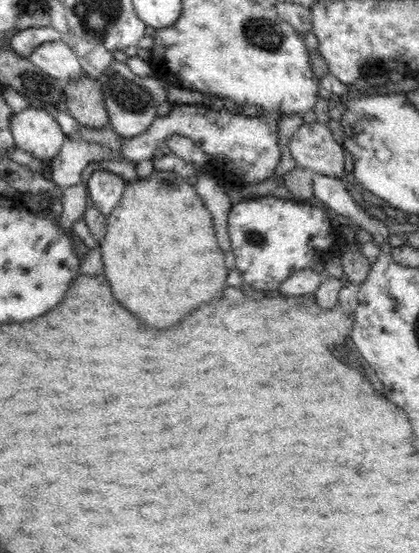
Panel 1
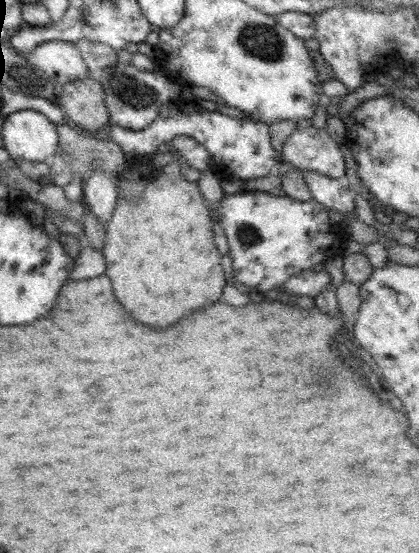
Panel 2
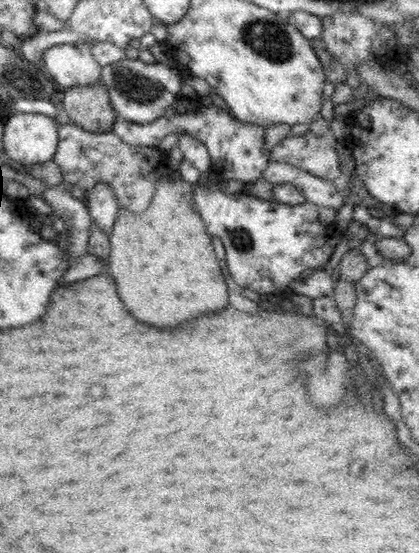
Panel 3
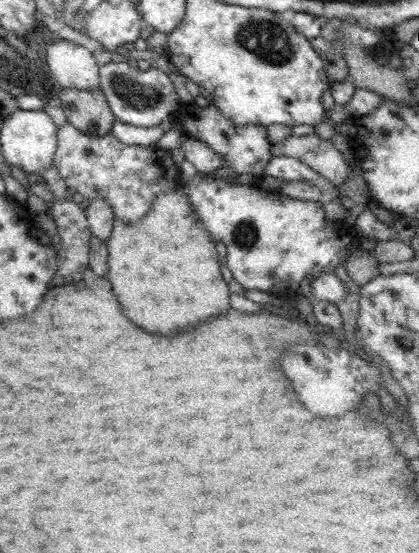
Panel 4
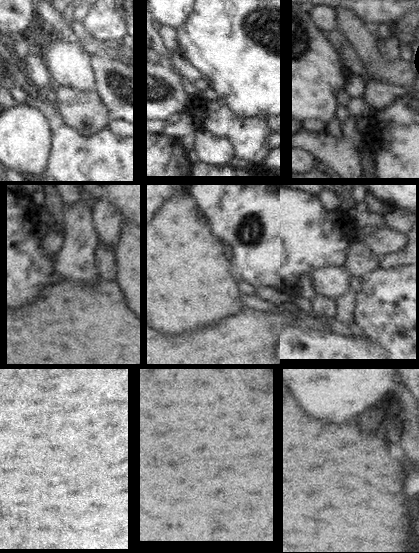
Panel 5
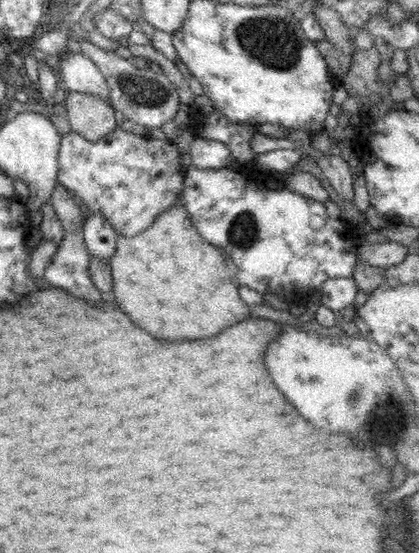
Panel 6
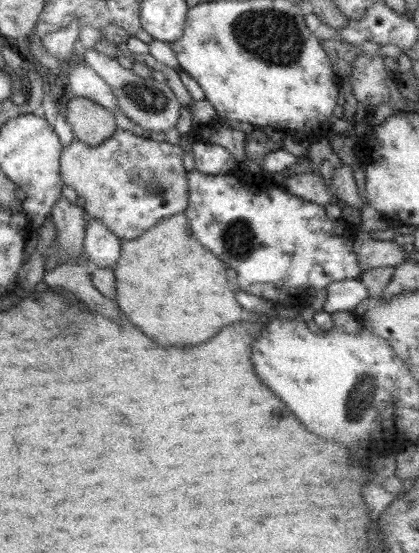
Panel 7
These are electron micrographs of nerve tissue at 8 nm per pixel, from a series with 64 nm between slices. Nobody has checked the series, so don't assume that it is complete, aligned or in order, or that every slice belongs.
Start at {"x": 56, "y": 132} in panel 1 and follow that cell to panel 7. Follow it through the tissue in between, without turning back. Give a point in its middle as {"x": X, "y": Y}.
{"x": 26, "y": 149}

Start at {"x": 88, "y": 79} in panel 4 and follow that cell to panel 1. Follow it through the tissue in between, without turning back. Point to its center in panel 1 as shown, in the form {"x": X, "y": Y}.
{"x": 56, "y": 60}

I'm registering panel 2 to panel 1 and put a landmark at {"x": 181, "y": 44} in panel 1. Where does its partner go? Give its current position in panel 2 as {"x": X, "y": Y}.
{"x": 183, "y": 44}

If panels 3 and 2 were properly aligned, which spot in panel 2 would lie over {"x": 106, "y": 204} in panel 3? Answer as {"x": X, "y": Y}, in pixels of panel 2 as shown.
{"x": 104, "y": 207}

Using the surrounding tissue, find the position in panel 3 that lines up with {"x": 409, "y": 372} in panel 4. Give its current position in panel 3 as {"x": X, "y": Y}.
{"x": 404, "y": 368}

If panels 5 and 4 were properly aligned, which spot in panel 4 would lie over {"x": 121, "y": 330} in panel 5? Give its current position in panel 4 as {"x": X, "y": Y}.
{"x": 114, "y": 335}

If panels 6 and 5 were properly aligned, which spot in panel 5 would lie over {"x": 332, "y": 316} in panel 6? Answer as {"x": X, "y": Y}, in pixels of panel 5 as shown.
{"x": 329, "y": 307}

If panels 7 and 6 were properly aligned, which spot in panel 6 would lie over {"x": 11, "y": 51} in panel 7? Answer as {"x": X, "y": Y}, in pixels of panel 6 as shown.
{"x": 10, "y": 52}

